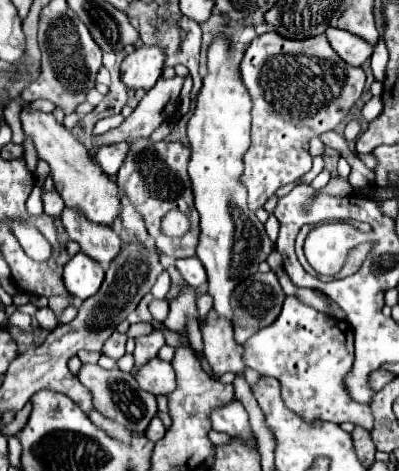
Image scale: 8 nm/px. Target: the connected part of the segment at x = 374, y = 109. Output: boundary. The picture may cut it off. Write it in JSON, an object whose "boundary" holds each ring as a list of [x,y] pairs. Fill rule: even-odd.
{"boundary":[[[373,96],[373,98],[361,108],[361,118],[363,118],[365,122],[371,122],[371,120],[375,120],[375,118],[381,114],[381,110],[383,110],[381,98],[379,98],[379,96]]]}

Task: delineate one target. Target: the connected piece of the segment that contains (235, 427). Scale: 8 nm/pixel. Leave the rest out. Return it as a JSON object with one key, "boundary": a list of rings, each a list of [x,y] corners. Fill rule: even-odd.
{"boundary":[[[233,400],[225,408],[215,410],[211,414],[211,422],[213,422],[213,430],[225,432],[227,436],[241,440],[247,448],[257,450],[257,440],[255,440],[251,426],[249,426],[249,416],[247,416],[241,402]]]}

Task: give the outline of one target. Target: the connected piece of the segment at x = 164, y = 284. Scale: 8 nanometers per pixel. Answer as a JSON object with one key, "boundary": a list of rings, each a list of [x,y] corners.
{"boundary":[[[161,272],[159,278],[157,278],[157,282],[155,282],[155,286],[153,286],[153,290],[151,290],[151,294],[155,298],[165,298],[167,292],[169,292],[169,288],[171,288],[171,278],[169,278],[167,272]]]}

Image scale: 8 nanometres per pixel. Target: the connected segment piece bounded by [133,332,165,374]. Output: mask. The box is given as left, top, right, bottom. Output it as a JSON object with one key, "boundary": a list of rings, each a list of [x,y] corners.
{"boundary":[[[153,332],[153,334],[149,334],[149,336],[139,336],[139,338],[135,338],[135,352],[133,352],[133,356],[135,356],[135,368],[133,368],[133,374],[135,374],[135,370],[137,370],[139,366],[143,366],[143,364],[149,362],[151,358],[155,358],[157,352],[159,352],[159,348],[161,348],[163,344],[165,344],[165,338],[163,338],[161,332]]]}

